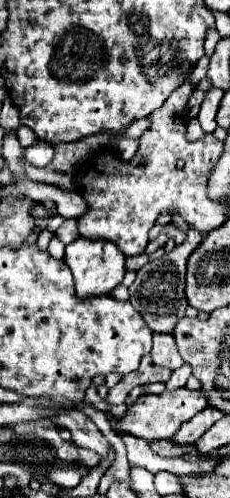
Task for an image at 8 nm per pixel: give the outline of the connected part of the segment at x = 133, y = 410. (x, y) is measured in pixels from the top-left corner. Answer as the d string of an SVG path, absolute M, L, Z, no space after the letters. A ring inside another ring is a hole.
M180 387L176 391L162 391L158 395L140 395L138 401L128 407L124 419L120 421L120 431L132 433L132 435L148 439L148 441L170 439L182 427L182 423L190 421L196 413L200 413L206 407L208 407L208 397L206 397L204 389L192 391L188 387Z

